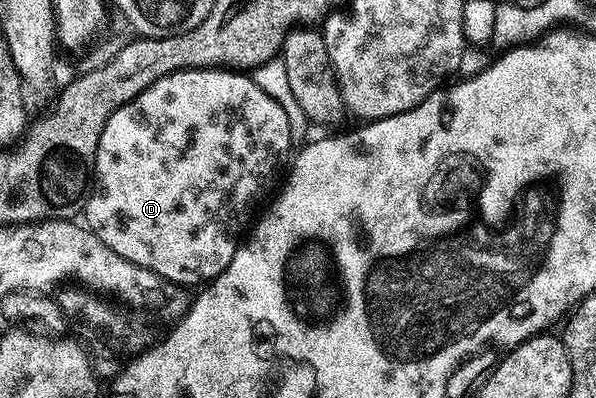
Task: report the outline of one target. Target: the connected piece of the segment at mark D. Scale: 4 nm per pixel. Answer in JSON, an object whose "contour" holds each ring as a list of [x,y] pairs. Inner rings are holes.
{"contour":[[[230,68],[177,70],[169,76],[161,76],[152,86],[145,88],[145,92],[141,92],[132,102],[126,102],[121,108],[117,108],[117,112],[113,112],[113,116],[109,116],[105,132],[101,132],[101,144],[94,156],[95,177],[85,207],[85,219],[87,218],[88,222],[86,225],[91,233],[96,234],[106,246],[113,248],[113,252],[117,252],[117,256],[121,256],[130,265],[152,270],[168,283],[175,282],[171,284],[206,283],[216,278],[227,267],[229,260],[233,260],[236,250],[241,245],[241,235],[248,229],[252,219],[264,209],[268,199],[280,189],[281,179],[292,153],[291,145],[291,125],[281,104],[277,104],[277,100],[273,100],[261,88],[257,88],[254,77]]]}

